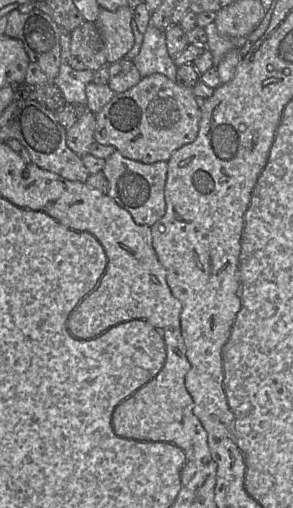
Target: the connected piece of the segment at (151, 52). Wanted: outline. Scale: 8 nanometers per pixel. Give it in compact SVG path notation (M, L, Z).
M149 26L144 34L144 41L139 55L132 61L142 78L162 74L175 81L178 67L174 58L169 56L166 34L153 26Z

